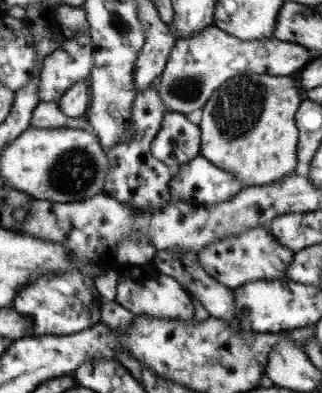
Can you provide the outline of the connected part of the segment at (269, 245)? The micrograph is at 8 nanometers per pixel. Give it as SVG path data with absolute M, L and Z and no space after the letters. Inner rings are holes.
M259 225L247 231L227 235L223 239L209 243L207 247L198 252L201 267L209 273L209 276L230 289L263 279L287 280L285 269L289 267L293 254L292 250L282 246L273 237L268 225Z

